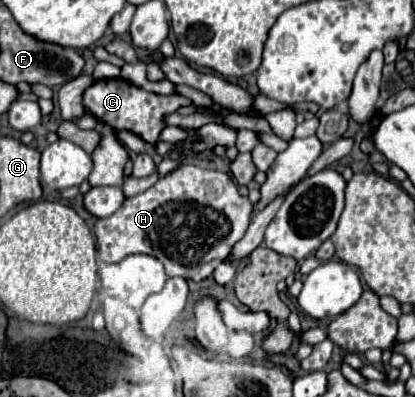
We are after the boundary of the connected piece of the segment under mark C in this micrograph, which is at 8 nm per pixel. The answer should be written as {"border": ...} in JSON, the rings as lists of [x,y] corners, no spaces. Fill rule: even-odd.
{"border":[[[117,77],[117,79],[99,79],[93,81],[85,93],[83,93],[83,105],[85,109],[101,123],[113,127],[115,131],[133,131],[135,135],[139,135],[143,141],[151,143],[155,147],[157,155],[167,155],[169,151],[183,151],[181,143],[165,143],[159,139],[161,131],[165,129],[165,117],[169,113],[175,113],[179,107],[187,107],[191,105],[191,101],[183,95],[169,95],[169,97],[161,97],[155,93],[149,93],[145,89],[139,89],[135,85],[131,85],[129,81]]]}

